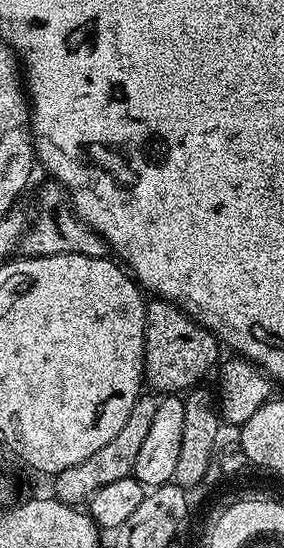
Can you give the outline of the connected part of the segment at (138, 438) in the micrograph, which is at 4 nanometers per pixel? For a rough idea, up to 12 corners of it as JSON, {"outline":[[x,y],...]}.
{"outline":[[141,396],[114,440],[55,475],[55,498],[80,508],[129,477],[157,399]]}

